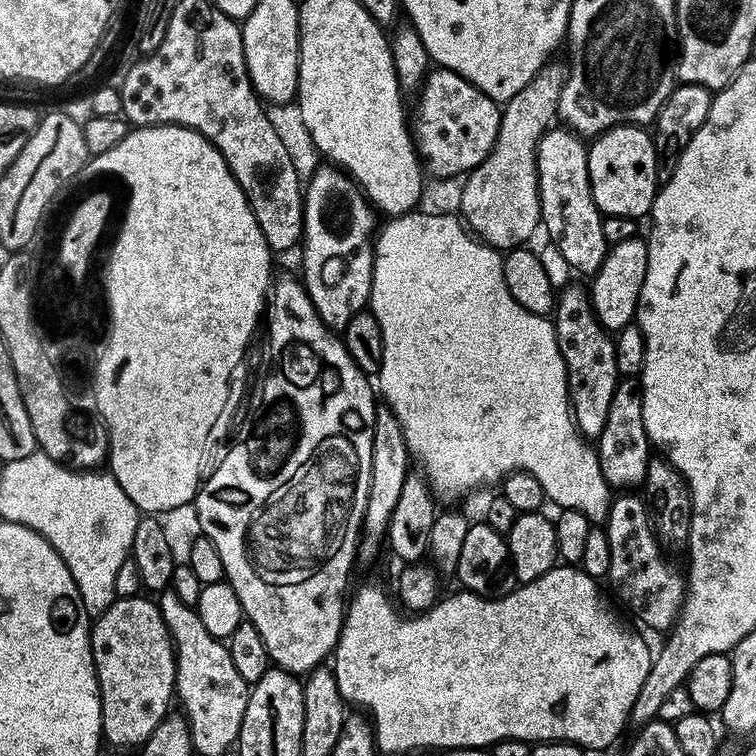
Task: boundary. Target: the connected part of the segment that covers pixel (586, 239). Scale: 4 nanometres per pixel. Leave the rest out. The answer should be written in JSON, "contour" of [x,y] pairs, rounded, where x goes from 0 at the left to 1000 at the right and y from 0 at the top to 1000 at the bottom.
{"contour":[[[735,167],[724,173],[716,183],[714,189],[710,193],[710,235],[714,242],[714,262],[716,262],[716,288],[718,291],[718,306],[725,306],[725,312],[733,321],[741,327],[741,333],[746,337],[746,344],[758,354],[762,360],[769,360],[774,368],[782,368],[788,364],[791,357],[796,357],[796,347],[802,347],[804,340],[804,329],[807,327],[802,310],[799,308],[799,292],[800,287],[796,284],[794,275],[786,267],[786,257],[783,255],[783,242],[780,241],[780,214],[778,213],[779,192],[774,189],[769,181],[763,180],[761,175],[753,172],[746,167]]]}

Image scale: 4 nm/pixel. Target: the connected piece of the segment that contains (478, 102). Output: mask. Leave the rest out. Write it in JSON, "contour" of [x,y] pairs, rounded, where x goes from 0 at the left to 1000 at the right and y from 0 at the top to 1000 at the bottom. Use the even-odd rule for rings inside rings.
{"contour":[[[586,93],[573,94],[567,99],[553,131],[556,144],[550,148],[550,167],[548,161],[548,189],[558,213],[558,222],[567,234],[595,237],[614,229],[623,230],[643,214],[660,185],[664,143],[657,134],[634,122],[626,111],[616,108],[606,98]]]}

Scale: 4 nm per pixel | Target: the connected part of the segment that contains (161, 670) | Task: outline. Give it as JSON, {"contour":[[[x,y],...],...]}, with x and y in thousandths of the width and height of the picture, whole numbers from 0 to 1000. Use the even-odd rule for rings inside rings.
{"contour":[[[175,788],[171,794],[155,792],[122,825],[122,869],[127,896],[132,903],[132,927],[138,940],[138,979],[148,989],[185,992],[230,937],[233,918],[233,854],[222,832],[222,821],[214,817],[212,800],[205,792],[189,794]]]}

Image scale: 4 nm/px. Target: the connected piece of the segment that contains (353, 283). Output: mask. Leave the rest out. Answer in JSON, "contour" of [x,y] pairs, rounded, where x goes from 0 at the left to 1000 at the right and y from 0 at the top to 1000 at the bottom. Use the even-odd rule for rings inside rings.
{"contour":[[[425,220],[413,237],[406,239],[402,255],[402,365],[399,374],[407,382],[407,392],[421,410],[421,421],[438,439],[452,442],[468,426],[468,421],[492,401],[492,369],[495,368],[495,313],[500,307],[499,282],[487,267],[475,243],[459,228],[443,220]]]}

